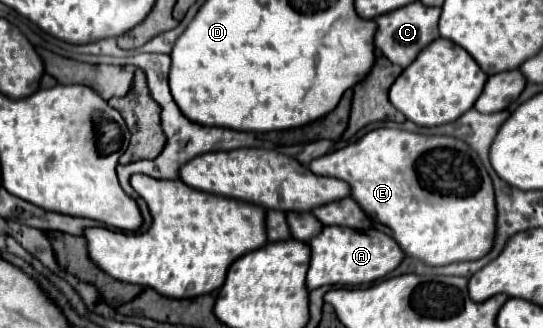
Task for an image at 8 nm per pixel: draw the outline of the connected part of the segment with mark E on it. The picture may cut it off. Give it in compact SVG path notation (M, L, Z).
M376 128L346 148L312 160L308 168L318 176L332 176L350 184L350 196L366 212L372 226L376 230L388 232L400 244L406 256L418 258L426 266L446 266L452 262L478 260L492 248L496 230L492 180L476 152L458 138Z

